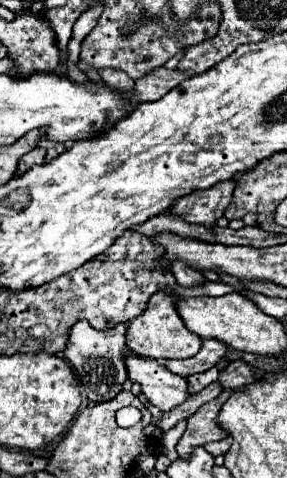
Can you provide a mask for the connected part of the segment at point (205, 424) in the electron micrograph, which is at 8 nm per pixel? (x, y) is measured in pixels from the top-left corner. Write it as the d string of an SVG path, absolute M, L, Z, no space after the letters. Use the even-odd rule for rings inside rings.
M223 391L217 399L203 405L191 419L187 419L187 431L177 443L177 453L181 459L191 457L191 447L201 447L211 441L221 441L227 437L227 433L215 423L215 417L225 403L225 399L231 395L231 391Z

